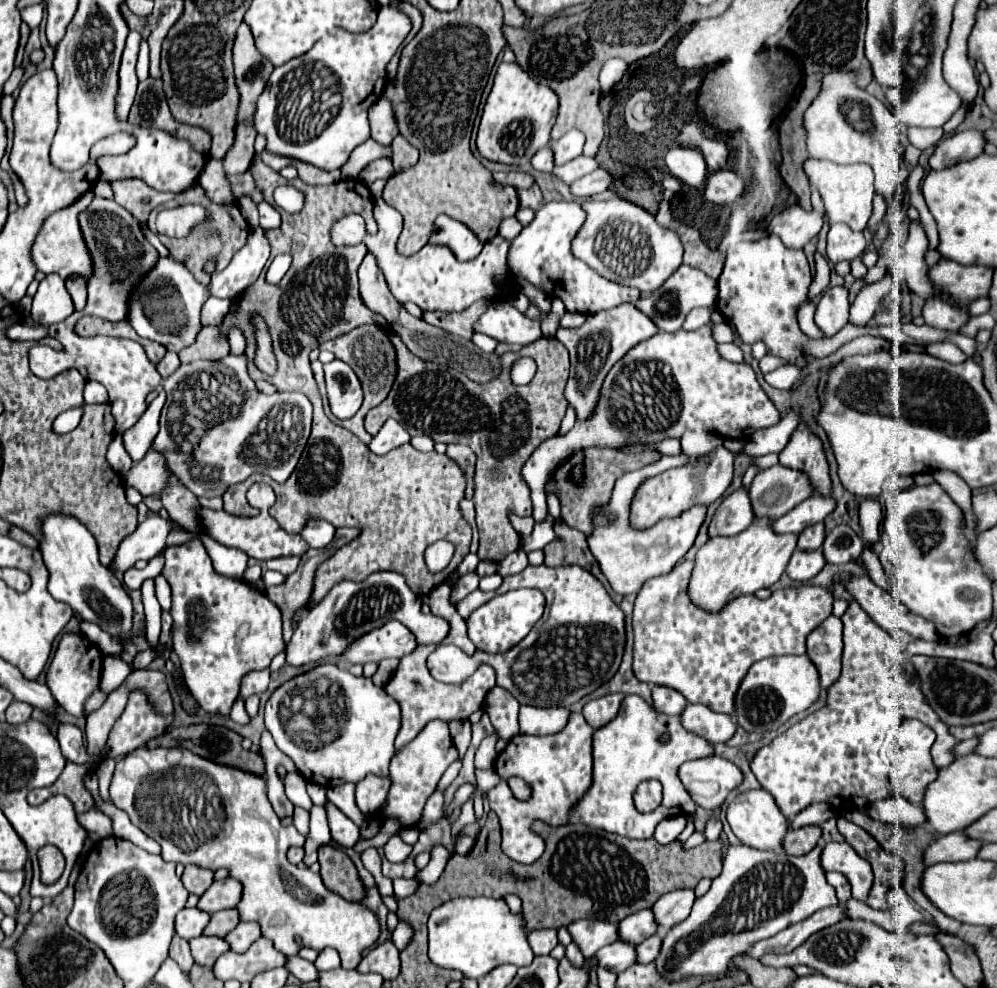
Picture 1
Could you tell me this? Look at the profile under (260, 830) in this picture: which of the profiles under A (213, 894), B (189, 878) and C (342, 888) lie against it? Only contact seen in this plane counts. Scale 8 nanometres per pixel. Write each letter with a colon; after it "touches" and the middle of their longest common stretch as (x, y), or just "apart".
A: touches (242, 888)
B: touches (201, 865)
C: touches (335, 892)

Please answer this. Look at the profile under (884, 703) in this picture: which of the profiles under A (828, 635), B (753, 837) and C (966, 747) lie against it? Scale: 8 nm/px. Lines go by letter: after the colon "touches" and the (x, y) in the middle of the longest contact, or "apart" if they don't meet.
A: touches (835, 682)
B: touches (777, 803)
C: touches (954, 748)

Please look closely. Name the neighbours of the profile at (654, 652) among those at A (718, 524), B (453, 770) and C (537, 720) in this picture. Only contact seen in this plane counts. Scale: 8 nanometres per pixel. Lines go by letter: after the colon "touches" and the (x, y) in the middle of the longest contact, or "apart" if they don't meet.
A: apart
B: apart
C: apart

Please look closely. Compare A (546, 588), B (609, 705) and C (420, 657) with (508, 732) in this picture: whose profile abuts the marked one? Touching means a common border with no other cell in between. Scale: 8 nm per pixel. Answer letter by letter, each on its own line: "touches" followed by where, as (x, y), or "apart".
A: touches (509, 693)
B: apart
C: touches (486, 694)

